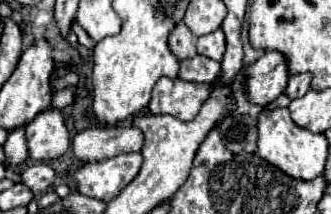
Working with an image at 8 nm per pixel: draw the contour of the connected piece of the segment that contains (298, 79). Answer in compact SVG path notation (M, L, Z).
M297 73L289 77L289 85L285 89L285 95L289 95L291 99L303 97L311 87L311 73Z

